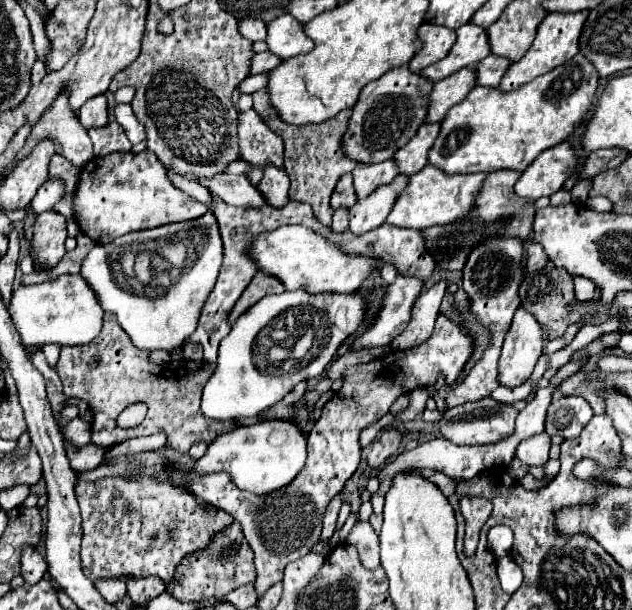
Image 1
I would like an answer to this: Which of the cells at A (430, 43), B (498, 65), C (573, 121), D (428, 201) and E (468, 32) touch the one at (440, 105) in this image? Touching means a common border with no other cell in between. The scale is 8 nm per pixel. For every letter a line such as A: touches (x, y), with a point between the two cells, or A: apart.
A: apart
B: touches (476, 75)
C: touches (457, 103)
D: apart
E: touches (454, 72)

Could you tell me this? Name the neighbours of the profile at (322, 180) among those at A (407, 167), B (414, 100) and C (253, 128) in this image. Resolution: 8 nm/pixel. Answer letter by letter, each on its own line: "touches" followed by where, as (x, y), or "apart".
A: apart
B: touches (342, 139)
C: touches (273, 132)

